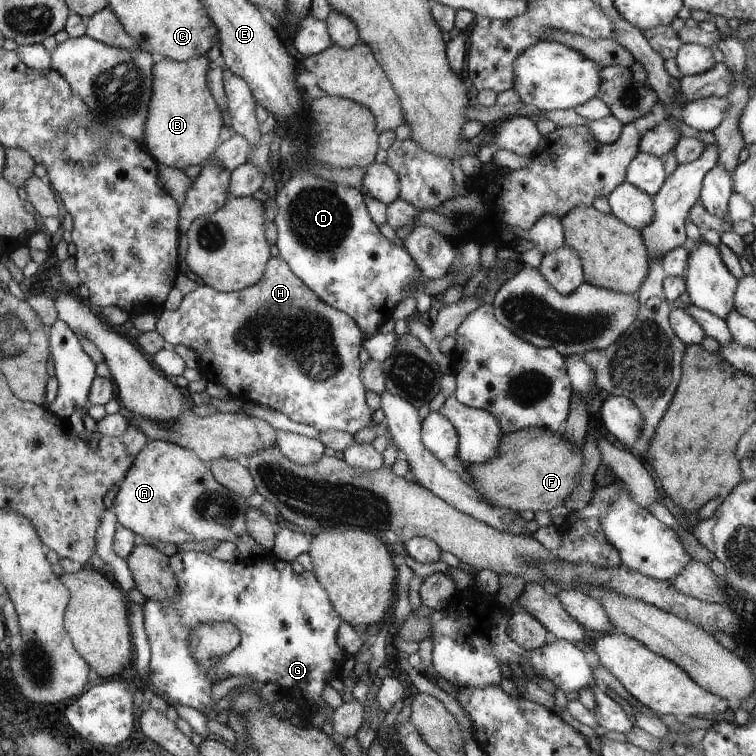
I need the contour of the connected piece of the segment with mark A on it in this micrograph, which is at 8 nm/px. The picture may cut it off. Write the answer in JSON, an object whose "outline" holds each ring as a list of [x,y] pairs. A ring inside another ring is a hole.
{"outline":[[[164,440],[148,443],[148,446],[142,448],[134,457],[132,468],[118,484],[118,494],[114,500],[114,512],[119,524],[148,540],[171,542],[176,545],[191,541],[202,542],[208,538],[230,541],[237,546],[244,559],[262,550],[262,546],[258,546],[246,532],[244,512],[248,506],[244,498],[236,496],[215,478],[208,463],[195,451]]]}

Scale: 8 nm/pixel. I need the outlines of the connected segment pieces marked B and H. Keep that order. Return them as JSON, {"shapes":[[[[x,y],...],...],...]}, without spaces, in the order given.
{"shapes":[[[[197,56],[182,62],[163,57],[154,64],[154,85],[148,104],[148,119],[144,124],[144,145],[147,152],[158,162],[183,171],[188,166],[202,165],[210,160],[222,144],[222,116],[215,96],[207,85],[210,59]]],[[[274,257],[260,282],[247,289],[220,292],[212,286],[198,285],[183,296],[178,310],[161,311],[155,330],[166,340],[168,347],[180,344],[190,352],[191,364],[216,383],[226,386],[232,397],[264,404],[283,412],[294,422],[314,426],[320,431],[344,430],[355,435],[360,428],[372,427],[376,438],[388,432],[386,424],[372,422],[372,410],[366,404],[366,390],[360,380],[360,344],[363,330],[344,311],[336,310],[319,298],[287,262]]]]}

